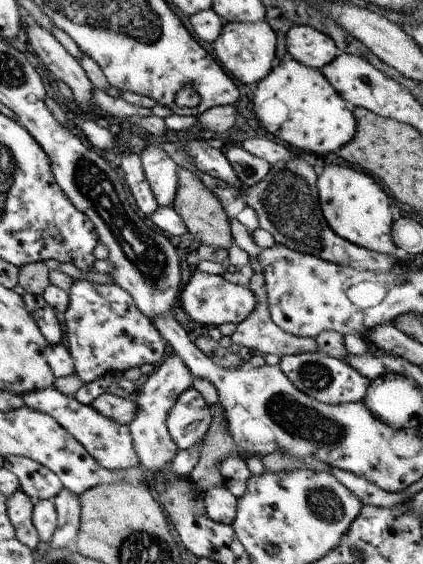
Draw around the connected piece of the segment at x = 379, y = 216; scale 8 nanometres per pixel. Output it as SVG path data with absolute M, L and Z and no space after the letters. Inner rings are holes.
M328 164L318 175L316 189L323 217L339 237L385 255L401 254L393 243L391 229L396 214L389 194L369 174L351 166Z

